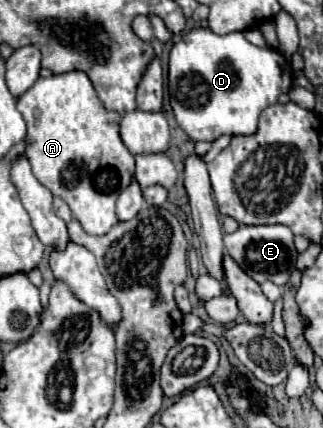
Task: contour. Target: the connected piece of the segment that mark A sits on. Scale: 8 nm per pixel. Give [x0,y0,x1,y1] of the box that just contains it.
[17,71,135,235]

